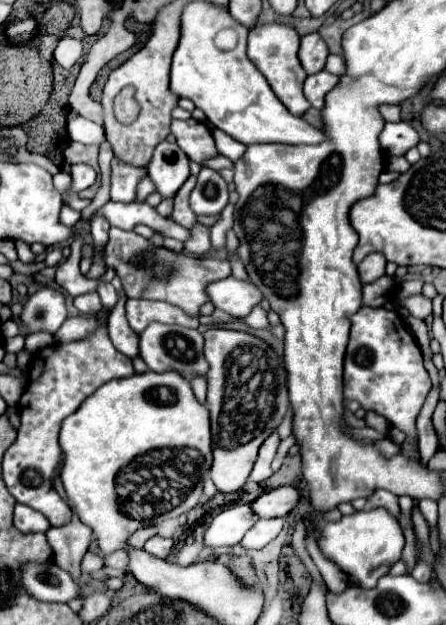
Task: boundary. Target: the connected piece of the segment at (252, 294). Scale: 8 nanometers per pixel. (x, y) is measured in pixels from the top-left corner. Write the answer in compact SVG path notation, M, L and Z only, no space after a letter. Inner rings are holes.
M235 276L211 282L207 286L207 294L215 308L237 318L245 318L263 300L263 294L255 284Z

